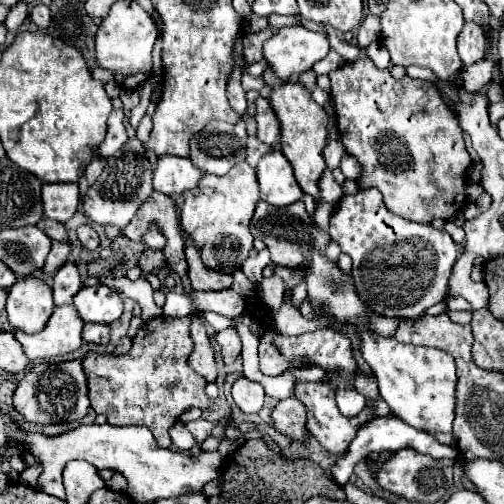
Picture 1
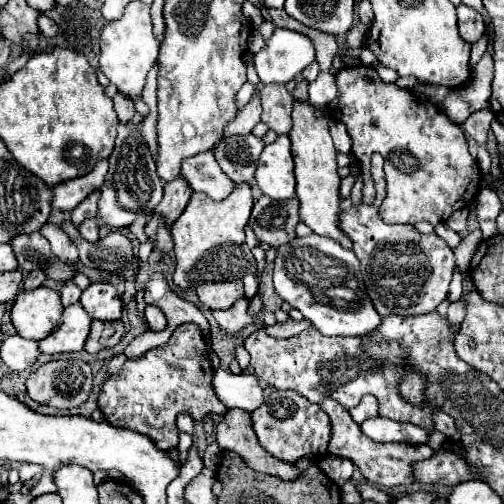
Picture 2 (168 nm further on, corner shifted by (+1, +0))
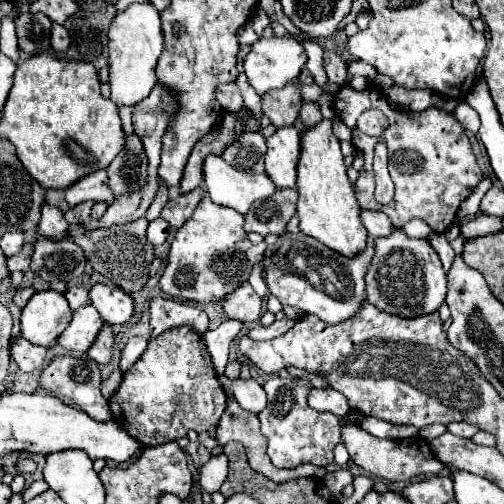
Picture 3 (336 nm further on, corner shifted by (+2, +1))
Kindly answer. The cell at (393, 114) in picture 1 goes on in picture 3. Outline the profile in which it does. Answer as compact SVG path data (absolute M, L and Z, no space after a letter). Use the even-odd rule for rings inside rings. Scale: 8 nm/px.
M344 84L334 94L334 112L340 116L340 120L352 128L352 144L364 154L364 168L360 170L360 178L356 182L356 200L362 208L368 210L380 210L388 214L394 228L402 228L408 220L420 218L424 220L434 232L446 232L456 212L462 204L462 200L472 192L472 188L484 178L482 170L476 164L476 158L472 154L472 146L464 134L462 124L448 112L442 112L440 108L428 108L424 112L416 114L404 114L396 110L384 92L376 86L366 86L364 90L354 90L350 84ZM376 108L382 110L388 116L388 128L382 132L382 136L366 136L356 130L358 116L368 110ZM378 142L384 142L388 146L388 160L390 160L390 176L396 184L394 200L386 206L378 204L374 200L374 172L372 172L372 154L374 146Z

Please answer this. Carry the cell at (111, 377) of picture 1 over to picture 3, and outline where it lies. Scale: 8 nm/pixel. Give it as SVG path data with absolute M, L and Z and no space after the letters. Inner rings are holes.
M192 326L170 328L158 338L152 338L148 350L130 366L120 388L108 402L112 420L144 446L158 446L184 438L188 430L212 430L226 410L226 394L220 388L212 358L208 356L202 336L194 332Z

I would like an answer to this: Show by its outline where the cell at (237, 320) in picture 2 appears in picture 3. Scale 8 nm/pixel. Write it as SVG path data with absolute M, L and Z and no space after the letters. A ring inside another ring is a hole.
M226 320L214 332L204 332L202 334L202 340L206 342L206 348L212 356L212 362L214 362L214 368L216 368L218 376L224 374L224 368L228 364L230 342L238 338L242 328L244 328L244 324L240 320Z

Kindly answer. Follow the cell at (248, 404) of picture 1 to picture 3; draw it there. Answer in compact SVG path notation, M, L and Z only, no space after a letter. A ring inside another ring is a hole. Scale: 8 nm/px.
M224 378L222 386L224 386L224 392L232 396L244 410L258 414L266 408L266 392L262 384L258 384L254 378L248 378L248 380Z

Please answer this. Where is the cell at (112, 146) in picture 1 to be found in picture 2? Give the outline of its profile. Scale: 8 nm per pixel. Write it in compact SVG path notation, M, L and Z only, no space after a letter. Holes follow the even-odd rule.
M99 161L91 173L85 177L77 177L73 181L63 181L61 185L53 187L53 207L61 211L75 209L85 197L93 191L99 191L103 185L103 177L107 173L107 161Z

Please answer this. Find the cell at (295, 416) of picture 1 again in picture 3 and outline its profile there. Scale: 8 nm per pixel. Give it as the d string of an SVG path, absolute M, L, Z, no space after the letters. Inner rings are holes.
M270 378L264 382L268 406L258 414L260 430L268 438L268 456L278 468L294 468L310 462L328 466L334 462L334 446L340 442L340 422L330 412L316 412L306 404L310 382L302 378Z

